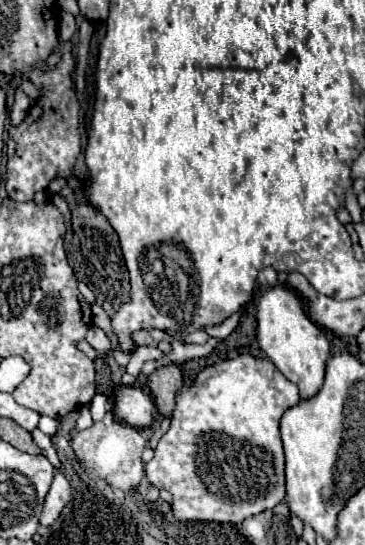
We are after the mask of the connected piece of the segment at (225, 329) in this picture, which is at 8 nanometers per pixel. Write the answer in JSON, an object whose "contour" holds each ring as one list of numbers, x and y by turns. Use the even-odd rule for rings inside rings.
{"contour":[[235,313,235,315,231,315,231,317,227,317,227,319,225,319,223,323,219,323,219,325,211,325,211,327,205,327,205,331,207,331,211,337,217,337,217,339,225,339,227,335,231,335,231,333,235,331,237,323,239,323,239,313]]}

